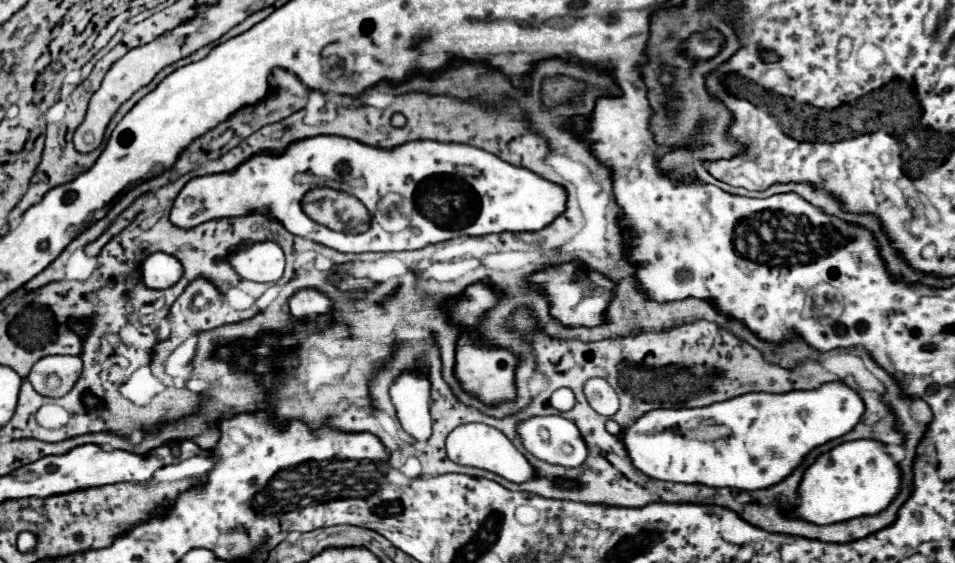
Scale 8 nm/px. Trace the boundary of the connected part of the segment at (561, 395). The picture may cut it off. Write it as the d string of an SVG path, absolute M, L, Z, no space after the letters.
M560 388L552 394L550 402L556 410L570 410L572 408L572 400L574 400L574 394L570 388Z

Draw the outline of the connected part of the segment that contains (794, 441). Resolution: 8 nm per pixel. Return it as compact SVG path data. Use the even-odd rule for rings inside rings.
M830 382L814 390L742 394L702 410L712 414L718 424L730 426L734 436L712 444L688 438L684 430L692 428L692 410L658 408L624 430L624 444L634 466L652 478L670 482L706 484L714 488L728 486L738 490L770 488L788 478L814 448L854 430L864 414L864 400L844 382Z

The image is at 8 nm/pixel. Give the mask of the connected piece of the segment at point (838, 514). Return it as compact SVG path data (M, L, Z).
M854 440L836 446L822 454L804 474L800 484L798 508L792 516L808 520L812 524L836 524L858 516L872 516L886 510L892 498L898 496L902 472L878 440Z

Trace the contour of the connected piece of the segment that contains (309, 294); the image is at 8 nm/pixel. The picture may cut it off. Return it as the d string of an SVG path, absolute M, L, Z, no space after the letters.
M300 290L290 298L290 312L296 320L316 320L330 308L332 302L318 290Z

